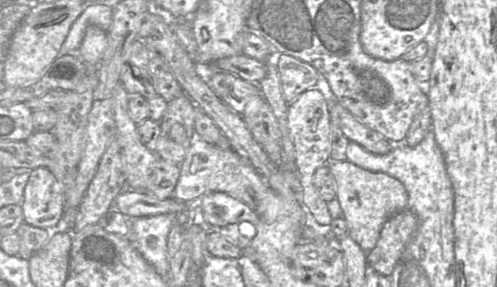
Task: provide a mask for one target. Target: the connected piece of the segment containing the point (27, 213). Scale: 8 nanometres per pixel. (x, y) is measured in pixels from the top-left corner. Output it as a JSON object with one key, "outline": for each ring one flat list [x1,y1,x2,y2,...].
{"outline":[[45,167,31,171,21,202,24,222,46,230,53,229,64,213,64,191]]}

